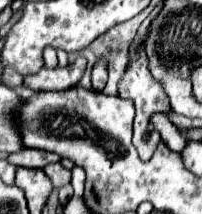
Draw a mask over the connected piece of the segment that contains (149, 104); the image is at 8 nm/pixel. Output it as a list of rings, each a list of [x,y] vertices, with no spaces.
[[[138,45],[138,59],[136,61],[130,61],[126,65],[126,71],[124,71],[118,87],[120,87],[120,97],[122,99],[130,99],[130,101],[136,103],[136,119],[134,119],[134,139],[132,139],[132,143],[134,143],[140,159],[142,161],[148,161],[152,157],[152,153],[156,151],[158,143],[160,143],[160,135],[158,135],[158,131],[152,131],[148,135],[148,141],[144,141],[146,127],[150,125],[150,119],[152,119],[154,113],[168,115],[170,113],[170,103],[168,103],[168,97],[166,97],[166,91],[162,89],[162,85],[150,75],[148,63],[146,63],[146,53],[144,53],[144,49],[140,49],[140,45]]]

